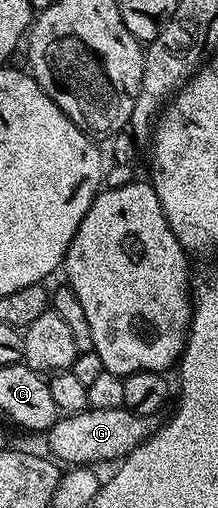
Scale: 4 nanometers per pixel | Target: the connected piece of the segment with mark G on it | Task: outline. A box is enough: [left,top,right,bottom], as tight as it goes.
[45,409,157,467]

